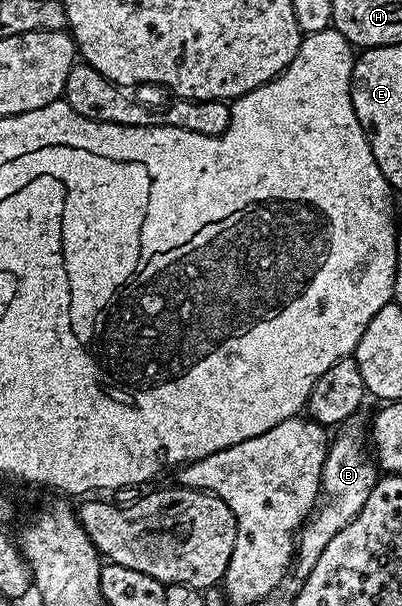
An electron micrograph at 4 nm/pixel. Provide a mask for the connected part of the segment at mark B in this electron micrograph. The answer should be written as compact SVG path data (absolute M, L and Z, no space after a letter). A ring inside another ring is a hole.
M363 414L350 416L344 424L338 425L336 432L339 433L330 441L327 458L323 463L321 503L297 536L297 568L299 564L300 573L306 574L313 570L317 558L321 558L321 550L329 546L329 538L345 530L345 526L357 518L361 506L365 506L369 494L373 494L373 486L379 480L380 473L369 455L368 424L368 417L363 417Z

